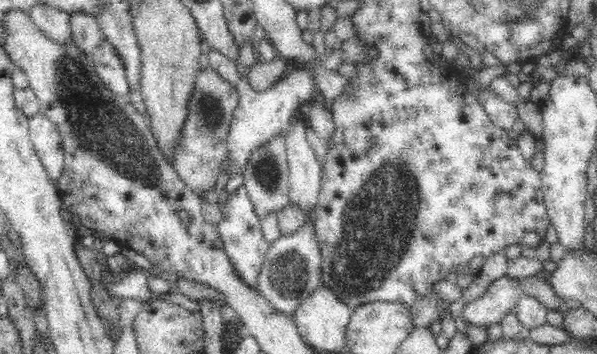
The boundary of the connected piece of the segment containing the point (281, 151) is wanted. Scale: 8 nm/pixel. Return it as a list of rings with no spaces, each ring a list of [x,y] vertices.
[[[283,138],[272,139],[265,147],[253,152],[243,174],[244,184],[242,186],[249,196],[251,204],[253,204],[253,209],[259,221],[262,222],[267,215],[275,214],[278,210],[290,204],[288,196],[288,159]]]

